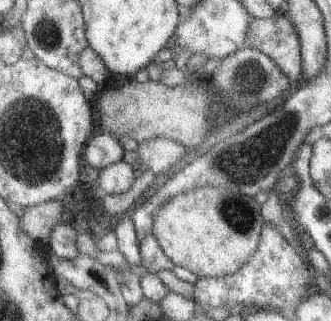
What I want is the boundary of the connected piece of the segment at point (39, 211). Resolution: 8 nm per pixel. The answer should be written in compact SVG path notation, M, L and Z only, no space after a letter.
M62 198L44 204L27 206L19 218L21 229L27 232L34 241L48 243L50 233L57 224L63 221Z

